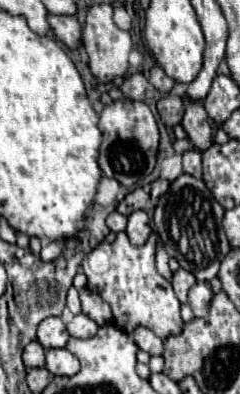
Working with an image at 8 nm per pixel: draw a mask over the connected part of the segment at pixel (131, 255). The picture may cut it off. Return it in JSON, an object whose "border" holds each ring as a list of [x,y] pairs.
{"border":[[[119,233],[113,243],[99,243],[91,255],[85,257],[81,267],[87,275],[87,289],[101,295],[101,299],[111,305],[115,327],[127,333],[135,331],[137,327],[147,327],[165,341],[167,337],[179,335],[183,331],[183,319],[171,283],[163,279],[155,269],[155,253],[159,241],[159,233],[151,233],[145,245],[133,247],[127,235]]]}

